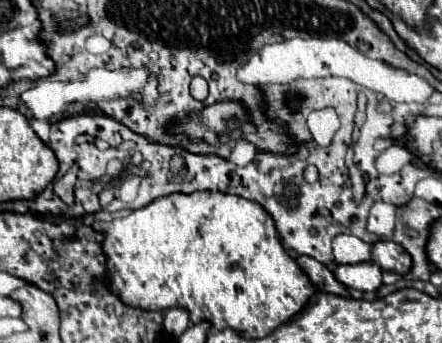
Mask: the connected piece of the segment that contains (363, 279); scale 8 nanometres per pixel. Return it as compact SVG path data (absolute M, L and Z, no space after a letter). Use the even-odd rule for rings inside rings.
M359 262L359 264L339 264L333 270L335 278L347 286L361 292L375 292L383 280L381 280L381 268L375 262Z

